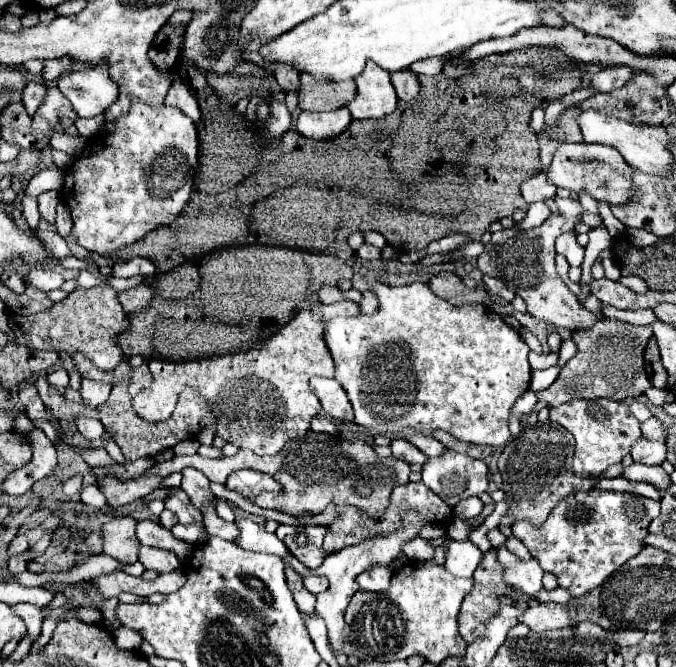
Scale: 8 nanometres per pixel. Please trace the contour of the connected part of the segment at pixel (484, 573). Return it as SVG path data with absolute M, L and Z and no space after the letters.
M488 551L474 571L474 587L464 597L458 615L460 635L466 643L472 643L476 637L484 635L484 623L498 611L498 597L506 591L508 585L502 581L502 567L496 561L496 553Z

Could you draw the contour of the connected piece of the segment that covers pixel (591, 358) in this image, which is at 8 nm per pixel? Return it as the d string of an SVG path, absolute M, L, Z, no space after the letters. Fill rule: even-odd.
M602 319L594 323L590 329L574 331L572 339L578 345L578 353L562 367L558 379L544 391L536 393L538 401L546 401L548 407L562 405L570 399L614 399L626 401L630 397L642 395L652 387L646 375L644 349L648 339L652 337L652 327L634 327L628 323L620 323L616 319Z

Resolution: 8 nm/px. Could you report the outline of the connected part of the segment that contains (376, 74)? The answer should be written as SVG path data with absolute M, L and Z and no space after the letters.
M368 61L356 79L356 97L346 105L352 119L380 119L396 109L398 97L390 83L390 73Z

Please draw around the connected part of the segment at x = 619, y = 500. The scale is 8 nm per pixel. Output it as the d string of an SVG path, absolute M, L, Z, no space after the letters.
M576 491L574 495L568 495L554 507L554 511L548 515L548 519L542 523L542 527L534 527L532 523L518 521L512 525L512 533L516 539L520 539L534 559L540 561L544 571L554 573L558 577L560 587L568 589L572 597L580 597L594 587L602 585L602 581L614 573L622 563L626 563L630 557L638 555L644 547L642 539L646 539L646 531L650 521L660 513L660 503L630 495L630 493L616 493L616 491Z

